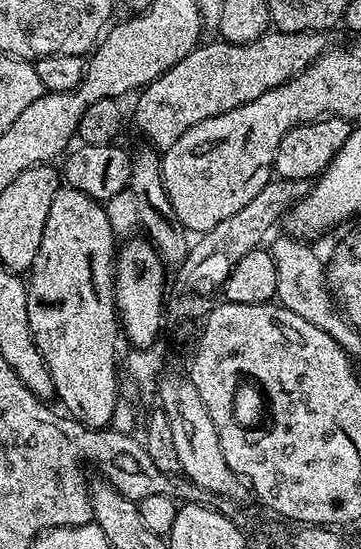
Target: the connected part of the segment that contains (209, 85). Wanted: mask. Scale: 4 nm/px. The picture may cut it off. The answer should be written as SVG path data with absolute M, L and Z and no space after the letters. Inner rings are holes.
M275 30L262 34L257 40L249 44L233 44L222 40L215 42L204 41L196 46L189 56L177 60L160 78L153 80L142 90L138 91L135 102L135 126L139 129L142 141L148 146L154 146L162 152L168 150L189 128L201 124L201 120L209 120L213 116L221 116L221 112L229 112L241 104L249 104L249 100L257 100L257 96L265 96L273 88L285 84L309 68L328 49L328 35L323 32L310 30L309 32L285 32Z

